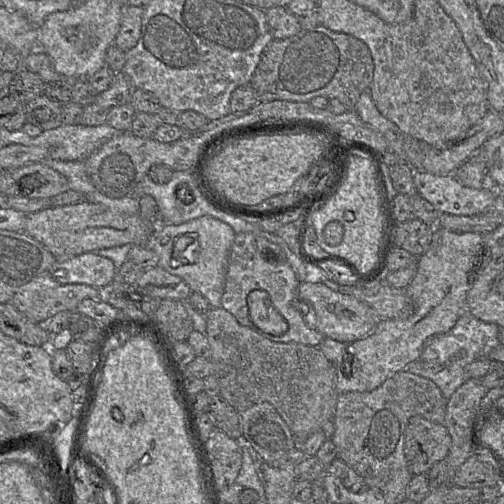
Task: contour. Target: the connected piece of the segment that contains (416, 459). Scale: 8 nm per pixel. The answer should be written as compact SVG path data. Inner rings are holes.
M415 415L405 428L404 455L412 475L426 474L431 466L444 460L451 438L443 424L433 423Z

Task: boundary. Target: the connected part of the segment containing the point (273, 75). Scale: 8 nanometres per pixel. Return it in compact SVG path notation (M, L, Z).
M318 25L301 29L285 39L273 39L261 53L249 85L259 102L310 102L315 97L323 96L338 99L346 111L355 111L360 95L369 91L373 75L374 61L363 41Z

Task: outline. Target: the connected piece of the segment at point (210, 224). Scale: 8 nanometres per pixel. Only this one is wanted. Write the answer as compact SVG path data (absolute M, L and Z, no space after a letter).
M201 216L178 225L159 225L153 232L150 247L158 256L160 268L184 280L192 292L201 294L208 301L211 308L219 308L235 235L226 223Z

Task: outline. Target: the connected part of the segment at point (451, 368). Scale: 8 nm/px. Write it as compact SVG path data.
M465 309L455 325L445 333L435 335L427 341L419 358L404 370L431 380L448 400L453 392L467 379L467 365L478 358L487 357L488 353L500 345L498 340L499 326L474 317Z

